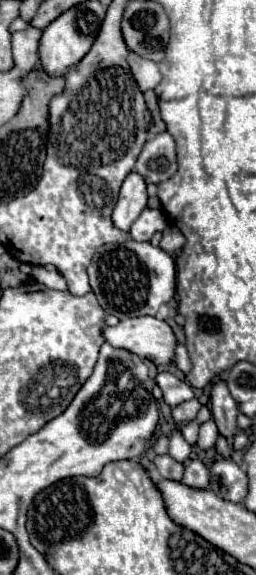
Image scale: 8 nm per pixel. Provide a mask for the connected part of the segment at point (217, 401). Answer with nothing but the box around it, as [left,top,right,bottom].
[211,381,237,439]

